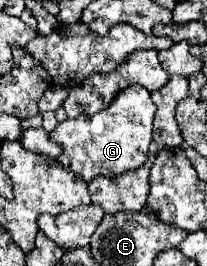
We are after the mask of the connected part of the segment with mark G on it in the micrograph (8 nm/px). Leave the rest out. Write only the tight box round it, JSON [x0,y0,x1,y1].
[49,84,155,182]

